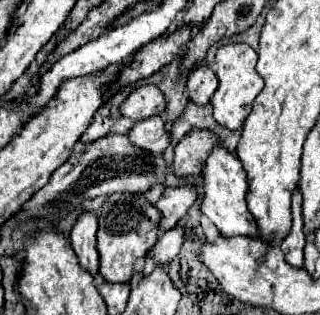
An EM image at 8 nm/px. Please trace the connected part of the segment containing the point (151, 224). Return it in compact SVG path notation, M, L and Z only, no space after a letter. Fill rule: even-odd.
M113 193L107 197L99 211L97 249L101 253L101 277L109 283L127 283L133 273L133 265L139 257L145 257L159 239L161 211L141 193Z

